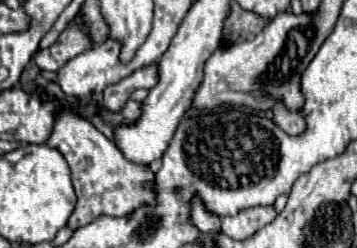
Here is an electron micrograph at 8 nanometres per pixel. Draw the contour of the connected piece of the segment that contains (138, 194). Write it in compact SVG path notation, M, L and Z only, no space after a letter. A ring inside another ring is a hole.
M61 115L61 119L57 119L57 131L53 131L47 145L57 149L71 169L71 179L77 193L77 205L67 223L71 229L85 227L101 215L127 217L143 205L157 205L155 173L147 165L129 161L119 147L99 133L87 119Z

